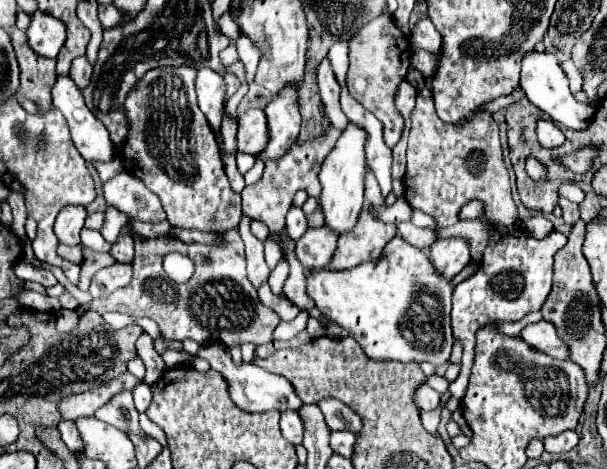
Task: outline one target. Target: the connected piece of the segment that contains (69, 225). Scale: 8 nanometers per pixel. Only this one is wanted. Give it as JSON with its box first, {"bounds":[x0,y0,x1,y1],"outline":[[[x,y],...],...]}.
{"bounds":[55,206,87,246],"outline":[[[67,206],[65,210],[61,210],[61,214],[55,220],[55,236],[61,244],[67,246],[75,246],[81,242],[79,238],[79,230],[83,228],[87,210],[83,206]]]}

